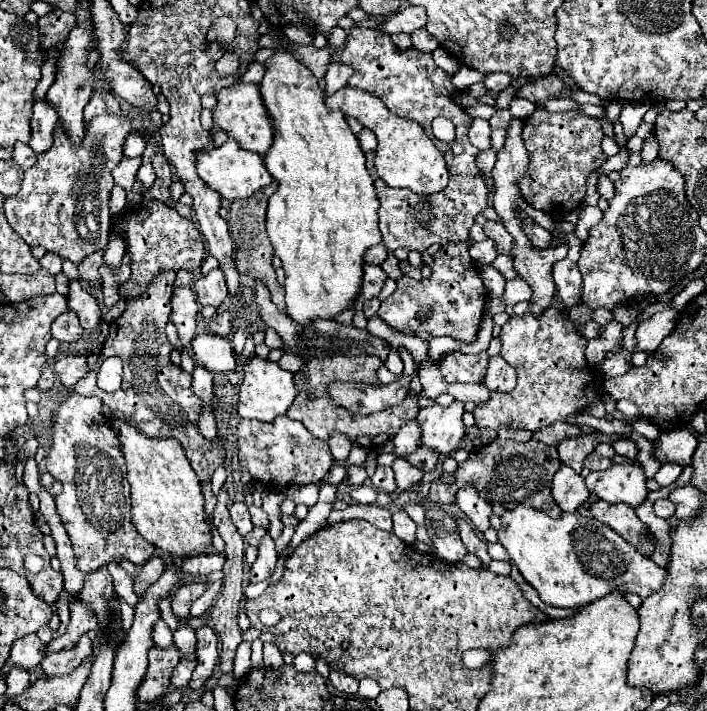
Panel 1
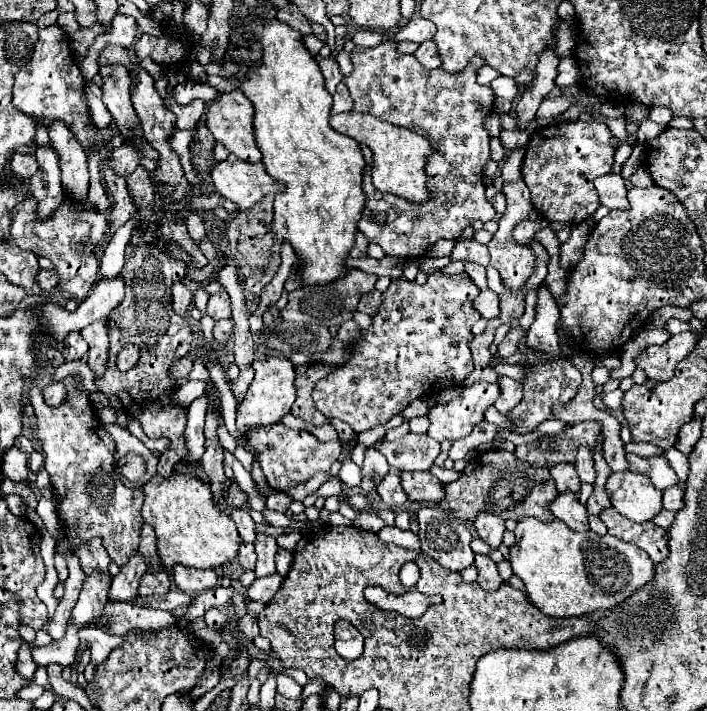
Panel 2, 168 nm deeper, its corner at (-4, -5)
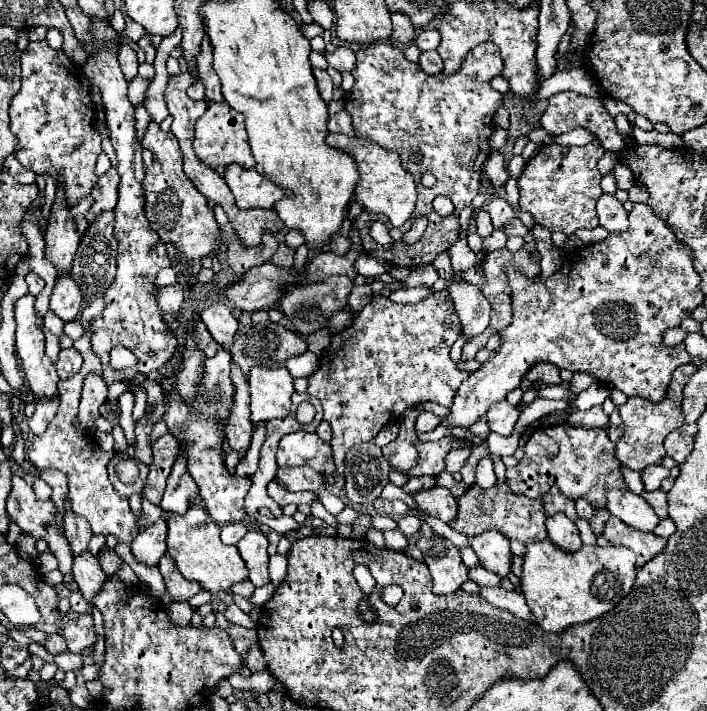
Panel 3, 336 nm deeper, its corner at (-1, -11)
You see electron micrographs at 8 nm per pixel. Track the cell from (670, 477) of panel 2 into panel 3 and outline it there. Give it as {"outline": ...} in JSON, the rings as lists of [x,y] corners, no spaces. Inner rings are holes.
{"outline":[[[651,465],[651,467],[645,467],[643,469],[641,477],[643,477],[645,489],[647,491],[653,491],[653,489],[659,489],[659,485],[661,485],[661,481],[665,477],[669,477],[669,469],[663,467],[663,465]]]}

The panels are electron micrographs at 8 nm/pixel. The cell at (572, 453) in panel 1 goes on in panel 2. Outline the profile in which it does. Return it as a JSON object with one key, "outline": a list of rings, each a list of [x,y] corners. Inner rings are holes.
{"outline":[[[560,463],[560,465],[552,467],[550,473],[556,481],[558,493],[564,493],[566,489],[570,489],[574,493],[580,493],[580,479],[578,479],[578,473],[574,469],[574,463]]]}

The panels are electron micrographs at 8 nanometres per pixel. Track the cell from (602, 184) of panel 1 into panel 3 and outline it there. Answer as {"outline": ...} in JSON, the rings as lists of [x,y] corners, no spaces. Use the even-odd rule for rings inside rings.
{"outline":[[[603,193],[597,201],[597,217],[599,217],[599,225],[605,227],[607,231],[625,231],[629,227],[627,221],[627,211],[623,209],[623,205],[617,201],[615,195],[607,195]]]}

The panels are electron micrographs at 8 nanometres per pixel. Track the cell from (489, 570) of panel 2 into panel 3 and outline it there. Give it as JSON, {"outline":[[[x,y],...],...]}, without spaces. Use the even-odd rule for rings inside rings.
{"outline":[[[491,587],[491,589],[481,589],[479,593],[487,603],[509,611],[511,615],[523,619],[523,621],[533,621],[533,615],[525,603],[525,597],[517,591],[505,591],[501,587]]]}

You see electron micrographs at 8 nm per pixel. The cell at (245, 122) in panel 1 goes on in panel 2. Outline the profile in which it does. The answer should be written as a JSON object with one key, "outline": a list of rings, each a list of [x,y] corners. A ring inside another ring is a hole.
{"outline":[[[236,89],[232,93],[218,95],[206,111],[206,127],[210,129],[216,141],[220,141],[230,153],[238,155],[242,161],[258,163],[262,159],[262,153],[254,137],[254,107],[252,107],[252,101],[242,91]]]}

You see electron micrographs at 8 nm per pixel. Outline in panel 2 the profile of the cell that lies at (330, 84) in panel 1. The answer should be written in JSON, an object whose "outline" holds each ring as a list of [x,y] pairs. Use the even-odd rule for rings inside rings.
{"outline":[[[344,83],[338,85],[336,93],[334,93],[334,105],[332,105],[332,113],[344,113],[344,111],[350,111],[354,105],[352,97],[350,97],[350,91],[346,89]]]}

